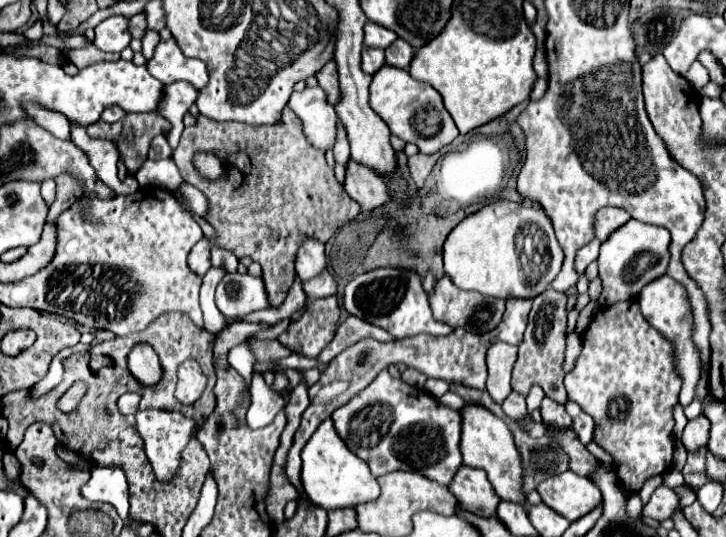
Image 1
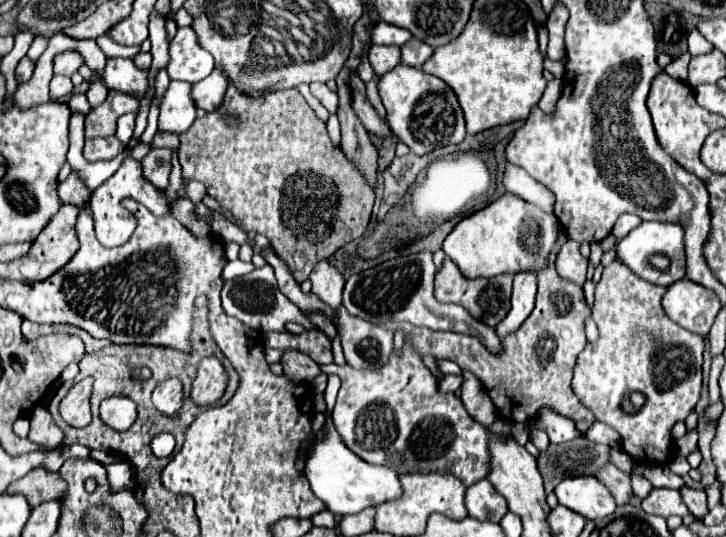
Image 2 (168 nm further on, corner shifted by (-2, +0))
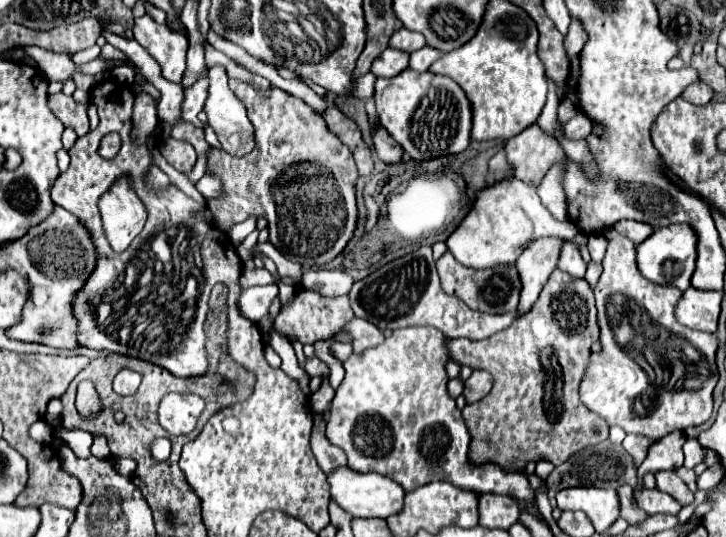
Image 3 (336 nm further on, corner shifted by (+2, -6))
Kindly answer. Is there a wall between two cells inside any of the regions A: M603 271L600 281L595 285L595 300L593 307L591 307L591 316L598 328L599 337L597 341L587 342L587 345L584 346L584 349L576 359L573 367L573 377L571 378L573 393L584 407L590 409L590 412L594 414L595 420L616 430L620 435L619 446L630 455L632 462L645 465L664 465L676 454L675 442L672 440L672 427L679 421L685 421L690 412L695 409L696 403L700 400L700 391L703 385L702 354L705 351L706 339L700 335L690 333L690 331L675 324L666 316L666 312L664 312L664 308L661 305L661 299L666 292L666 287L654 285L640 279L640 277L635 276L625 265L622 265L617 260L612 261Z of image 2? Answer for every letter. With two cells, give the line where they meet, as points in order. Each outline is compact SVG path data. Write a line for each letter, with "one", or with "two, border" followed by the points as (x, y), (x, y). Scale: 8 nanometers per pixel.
A: one

